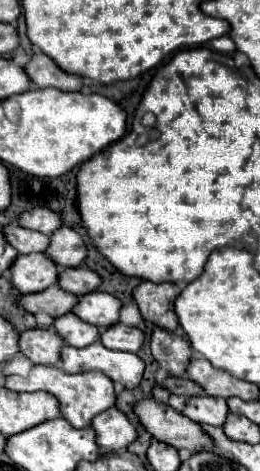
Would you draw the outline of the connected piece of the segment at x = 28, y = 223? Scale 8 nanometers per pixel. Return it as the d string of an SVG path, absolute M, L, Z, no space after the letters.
M37 206L33 210L27 210L27 212L21 212L19 218L17 218L19 226L23 228L29 228L29 230L37 230L37 232L43 232L43 234L53 234L53 230L57 230L61 226L61 218L59 214L55 214L53 210L49 208L43 208L43 206Z

